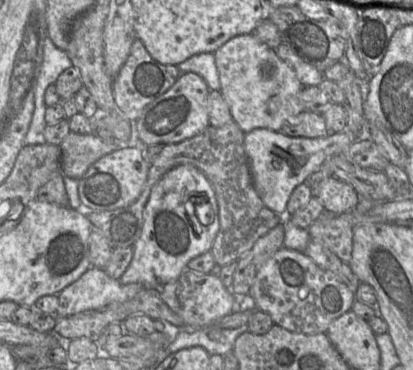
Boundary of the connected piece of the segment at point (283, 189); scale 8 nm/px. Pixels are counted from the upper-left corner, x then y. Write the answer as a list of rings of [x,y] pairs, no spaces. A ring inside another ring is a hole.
[[[256,128],[245,133],[244,148],[255,190],[265,206],[277,214],[287,210],[287,203],[293,190],[318,170],[330,156],[344,150],[357,141],[357,135],[345,128],[341,132],[324,137],[290,137],[279,131]]]

